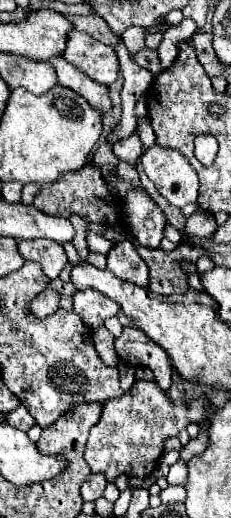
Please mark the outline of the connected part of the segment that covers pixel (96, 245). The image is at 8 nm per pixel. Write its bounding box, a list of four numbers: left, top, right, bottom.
[87,233,111,253]

